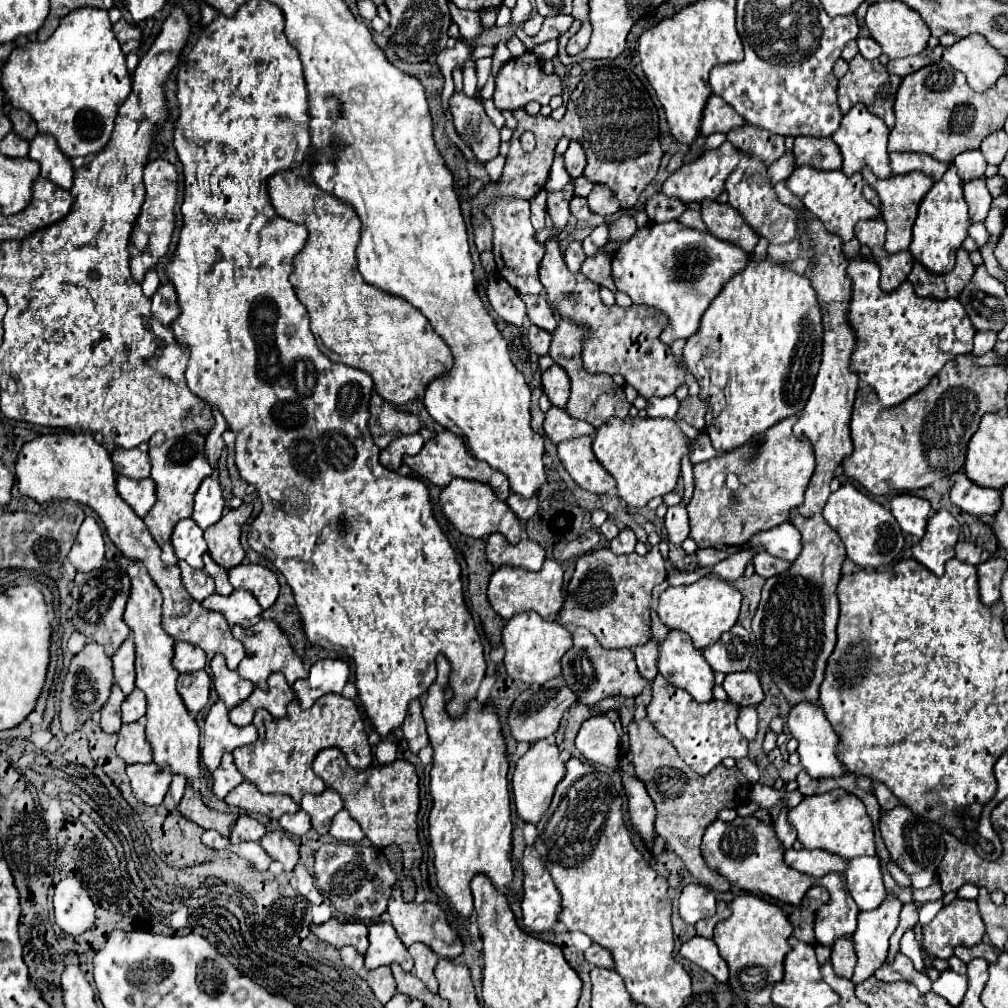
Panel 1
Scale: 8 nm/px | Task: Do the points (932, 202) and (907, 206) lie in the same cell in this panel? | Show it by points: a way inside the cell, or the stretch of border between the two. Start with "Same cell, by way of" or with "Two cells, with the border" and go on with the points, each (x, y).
Two cells, with the border (908, 252), (912, 241), (912, 228), (917, 218), (919, 205), (927, 191), (933, 186), (934, 181)

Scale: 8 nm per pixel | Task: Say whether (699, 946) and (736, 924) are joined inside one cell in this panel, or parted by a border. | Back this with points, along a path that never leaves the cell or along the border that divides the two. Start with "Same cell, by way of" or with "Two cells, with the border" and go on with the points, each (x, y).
Two cells, with the border (712, 939), (717, 944), (721, 957), (725, 959), (726, 964), (728, 965), (729, 978), (727, 983)

